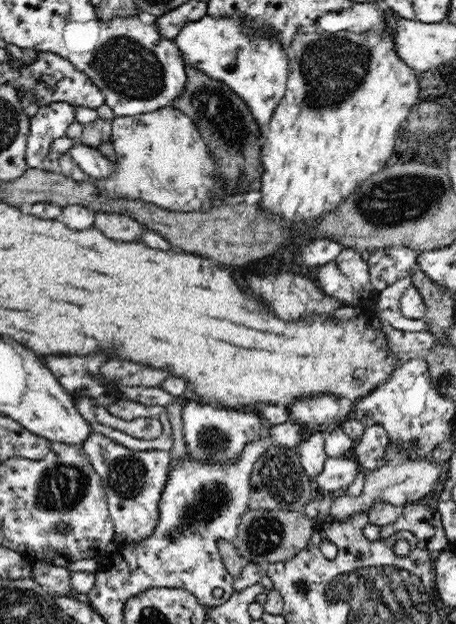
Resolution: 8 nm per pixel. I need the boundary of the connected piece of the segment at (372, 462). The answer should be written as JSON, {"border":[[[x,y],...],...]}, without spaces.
{"border":[[[368,425],[363,436],[357,439],[351,452],[362,470],[376,470],[387,464],[382,459],[389,435],[381,425]]]}

